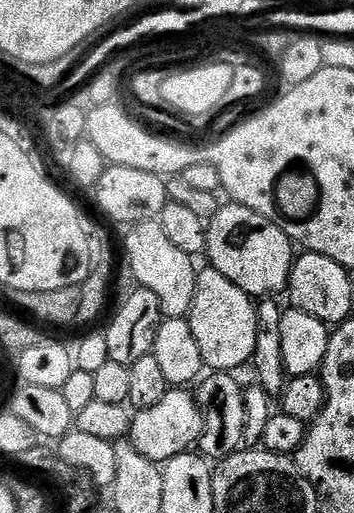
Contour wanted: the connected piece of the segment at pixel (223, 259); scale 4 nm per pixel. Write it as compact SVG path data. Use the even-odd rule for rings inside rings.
M227 202L219 207L215 217L208 223L205 256L211 259L208 260L210 267L221 270L221 274L225 274L233 286L241 286L245 294L253 298L271 298L277 294L274 292L282 293L287 287L293 263L293 245L283 231L269 222L269 218L261 218L261 214L249 210L249 206Z

